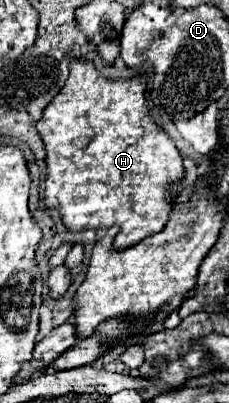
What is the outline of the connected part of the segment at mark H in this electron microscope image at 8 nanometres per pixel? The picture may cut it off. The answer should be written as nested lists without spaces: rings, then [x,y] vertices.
[[[71,60],[71,72],[69,72],[69,78],[65,82],[65,86],[61,88],[61,92],[53,98],[53,102],[45,108],[43,112],[43,118],[39,120],[37,124],[37,130],[39,130],[39,136],[45,144],[45,150],[47,150],[47,156],[45,156],[45,164],[47,164],[47,176],[45,176],[45,208],[47,210],[59,210],[59,216],[61,216],[61,222],[65,224],[65,228],[69,232],[83,232],[83,230],[101,230],[101,228],[111,228],[111,226],[119,226],[119,234],[113,242],[113,248],[115,250],[125,250],[125,248],[131,248],[135,244],[139,244],[141,240],[145,240],[147,236],[151,234],[157,234],[165,228],[167,220],[169,220],[169,214],[171,214],[171,208],[173,208],[173,202],[177,198],[177,192],[181,190],[181,180],[185,176],[185,168],[183,168],[183,158],[179,154],[179,150],[175,148],[173,140],[153,122],[147,106],[145,106],[145,80],[141,76],[135,76],[131,80],[121,80],[121,82],[111,82],[111,80],[105,80],[91,62],[79,62],[79,60]]]

